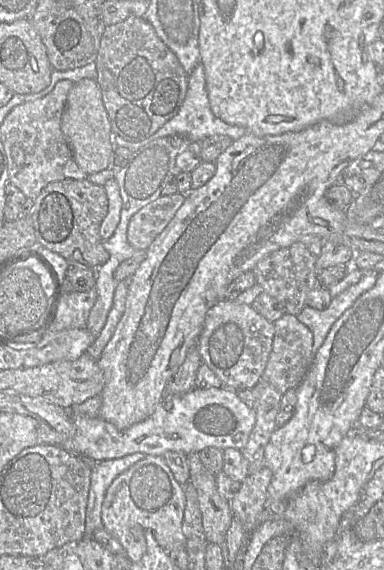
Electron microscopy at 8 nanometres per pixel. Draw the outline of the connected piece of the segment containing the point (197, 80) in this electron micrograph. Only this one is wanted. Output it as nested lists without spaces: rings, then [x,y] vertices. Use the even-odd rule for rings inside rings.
[[[198,63],[189,76],[189,84],[185,99],[179,112],[167,123],[165,123],[156,133],[142,142],[128,142],[119,136],[113,136],[114,147],[127,148],[132,153],[141,150],[152,141],[167,137],[181,136],[189,143],[200,143],[207,137],[214,135],[226,135],[233,141],[238,140],[246,133],[246,129],[237,125],[230,125],[214,115],[211,110],[208,93],[206,90],[206,79],[202,63]]]

